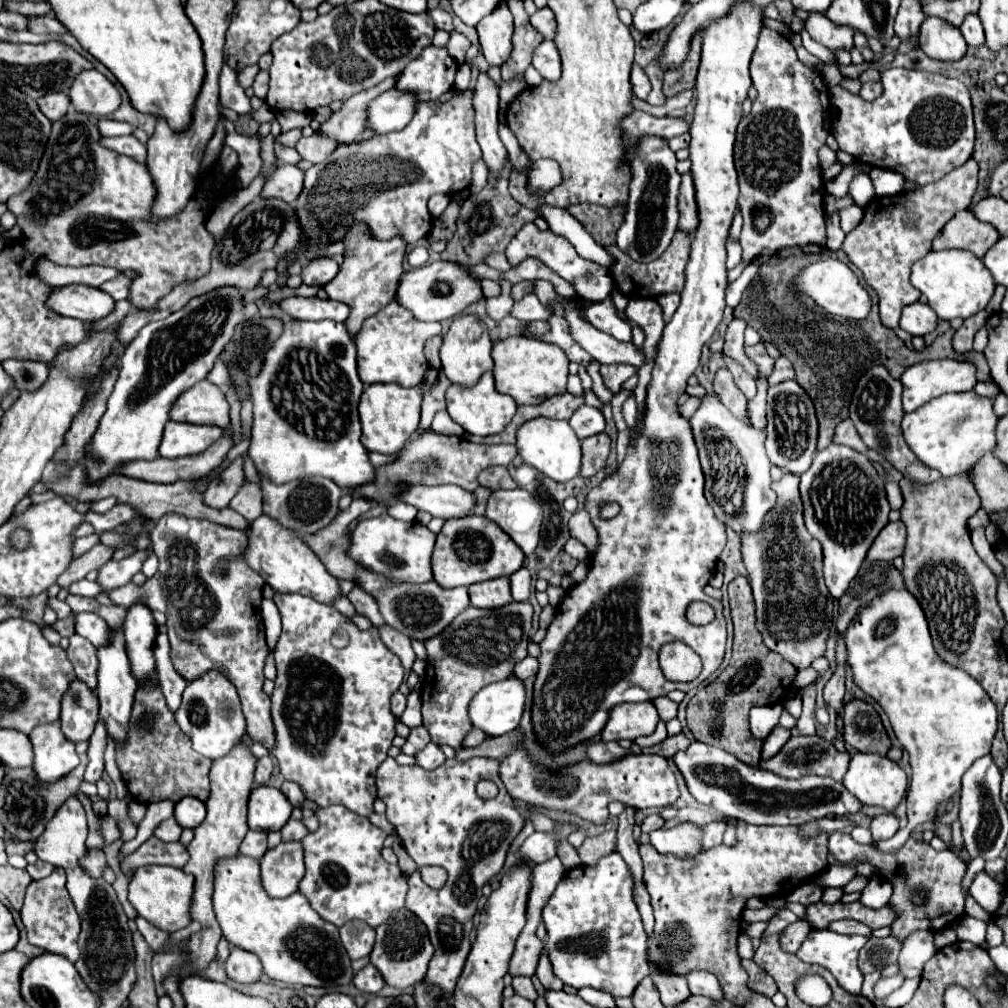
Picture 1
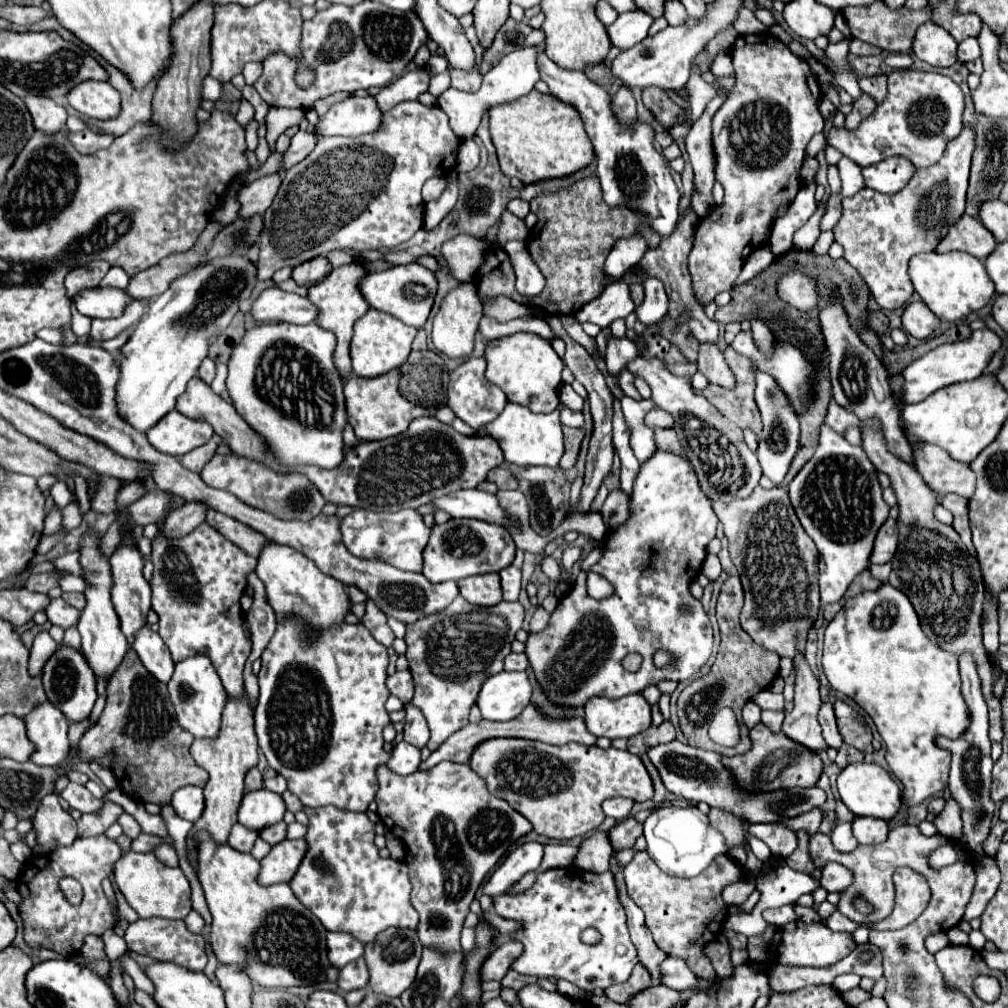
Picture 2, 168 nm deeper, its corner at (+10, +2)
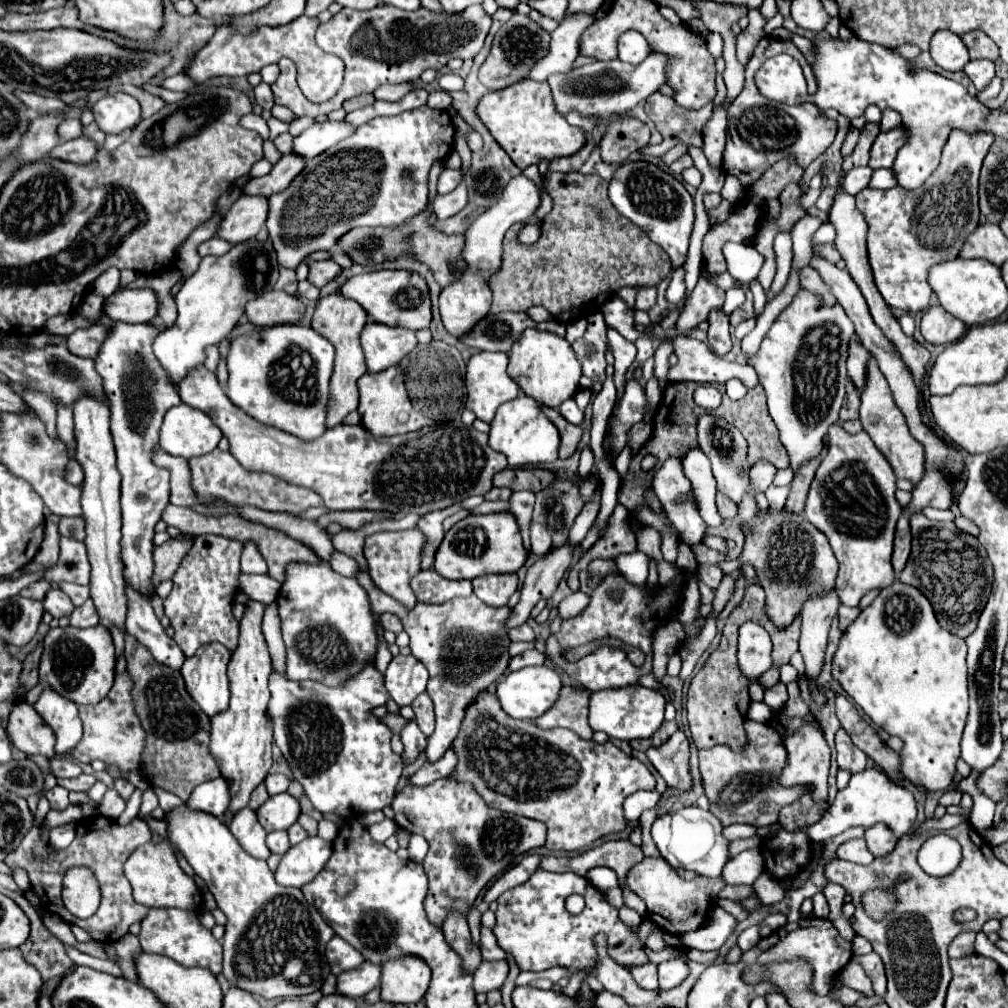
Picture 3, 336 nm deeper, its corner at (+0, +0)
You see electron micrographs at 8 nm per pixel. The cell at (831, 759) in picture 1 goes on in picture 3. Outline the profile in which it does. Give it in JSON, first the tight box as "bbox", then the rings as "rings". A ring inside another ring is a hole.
{"bbox":[700,720,808,826],"rings":[[[746,720],[748,746],[742,752],[732,752],[726,744],[700,750],[700,776],[704,792],[710,800],[710,812],[714,812],[724,826],[744,822],[756,826],[770,826],[778,822],[778,814],[784,806],[792,804],[804,796],[808,786],[782,786],[778,782],[782,770],[786,768],[788,752],[784,748],[782,736],[768,724],[758,724]]]}

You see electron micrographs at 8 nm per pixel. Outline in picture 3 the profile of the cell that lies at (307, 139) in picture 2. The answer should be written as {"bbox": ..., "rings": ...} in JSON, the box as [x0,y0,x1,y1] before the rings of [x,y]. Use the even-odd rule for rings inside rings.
{"bbox":[244,154,306,198],"rings":[[[286,154],[282,156],[270,174],[262,176],[262,178],[252,178],[246,186],[244,186],[244,194],[258,194],[258,196],[266,196],[270,198],[276,192],[282,192],[282,188],[286,188],[290,184],[290,180],[294,180],[294,176],[298,176],[298,172],[302,172],[306,164],[306,158],[300,154]]]}

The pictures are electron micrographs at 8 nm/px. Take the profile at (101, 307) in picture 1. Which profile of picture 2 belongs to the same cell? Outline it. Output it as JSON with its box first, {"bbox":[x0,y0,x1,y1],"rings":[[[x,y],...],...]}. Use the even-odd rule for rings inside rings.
{"bbox":[74,288,134,318],"rings":[[[94,288],[94,290],[84,290],[74,298],[76,308],[90,318],[116,318],[120,316],[128,302],[134,298],[120,288]]]}

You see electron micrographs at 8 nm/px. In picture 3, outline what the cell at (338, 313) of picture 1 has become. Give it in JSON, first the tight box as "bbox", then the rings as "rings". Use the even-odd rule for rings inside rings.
{"bbox":[246,290,306,326],"rings":[[[270,290],[246,304],[248,320],[258,326],[294,324],[304,318],[304,312],[306,308],[298,296],[280,290]]]}

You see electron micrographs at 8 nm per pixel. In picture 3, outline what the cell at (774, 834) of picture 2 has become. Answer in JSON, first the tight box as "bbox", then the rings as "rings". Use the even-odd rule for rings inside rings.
{"bbox":[726,824,758,840],"rings":[[[734,824],[734,826],[728,826],[726,828],[726,838],[728,840],[740,840],[740,838],[752,838],[756,836],[758,832],[758,826],[746,826],[746,824]]]}

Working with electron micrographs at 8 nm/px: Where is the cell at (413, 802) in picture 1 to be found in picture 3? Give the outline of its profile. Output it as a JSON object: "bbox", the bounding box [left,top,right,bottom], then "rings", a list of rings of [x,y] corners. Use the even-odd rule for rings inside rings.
{"bbox":[392,778,546,928],"rings":[[[440,778],[428,786],[414,786],[406,780],[392,802],[392,810],[394,822],[402,830],[424,836],[430,846],[422,862],[428,876],[424,910],[428,920],[438,928],[450,916],[444,914],[444,906],[468,916],[466,912],[472,910],[474,900],[488,882],[502,874],[518,856],[542,846],[546,840],[546,826],[542,822],[506,814],[484,804],[472,784],[456,778]]]}

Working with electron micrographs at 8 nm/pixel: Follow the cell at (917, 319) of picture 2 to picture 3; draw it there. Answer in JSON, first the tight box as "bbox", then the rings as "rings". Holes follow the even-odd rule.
{"bbox":[920,306,966,344],"rings":[[[932,306],[924,312],[920,322],[920,332],[930,344],[952,344],[966,330],[966,324],[952,314],[948,314],[942,306]]]}

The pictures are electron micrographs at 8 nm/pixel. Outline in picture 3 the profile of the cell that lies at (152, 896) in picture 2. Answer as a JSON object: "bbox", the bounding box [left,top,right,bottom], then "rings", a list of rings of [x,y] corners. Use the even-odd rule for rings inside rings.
{"bbox":[124,840,202,910],"rings":[[[168,840],[160,844],[142,844],[136,848],[124,864],[124,874],[134,890],[134,900],[148,908],[180,908],[180,910],[198,910],[202,904],[202,894],[196,888],[194,880],[180,868],[174,848]]]}

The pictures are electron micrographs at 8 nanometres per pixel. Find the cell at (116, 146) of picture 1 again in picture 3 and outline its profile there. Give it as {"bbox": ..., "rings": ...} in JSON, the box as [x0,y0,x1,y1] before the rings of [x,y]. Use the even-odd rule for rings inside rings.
{"bbox":[50,136,98,164],"rings":[[[80,136],[58,144],[50,156],[60,160],[70,160],[76,164],[86,164],[96,156],[96,152],[98,152],[98,144],[86,136]]]}

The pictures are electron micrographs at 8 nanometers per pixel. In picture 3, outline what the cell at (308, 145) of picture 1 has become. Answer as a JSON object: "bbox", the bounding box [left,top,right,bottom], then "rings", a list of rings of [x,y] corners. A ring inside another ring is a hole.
{"bbox":[274,132,294,154],"rings":[[[286,132],[286,134],[280,134],[276,140],[274,140],[274,146],[282,152],[282,154],[290,154],[292,152],[292,148],[294,148],[294,138]]]}

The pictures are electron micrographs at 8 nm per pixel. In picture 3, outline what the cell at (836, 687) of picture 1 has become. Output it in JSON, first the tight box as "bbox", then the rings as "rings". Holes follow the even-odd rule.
{"bbox":[836,728,866,774],"rings":[[[838,728],[838,732],[836,732],[836,750],[838,750],[838,766],[840,768],[850,770],[852,774],[864,770],[866,754],[852,744],[852,740],[844,728]]]}

